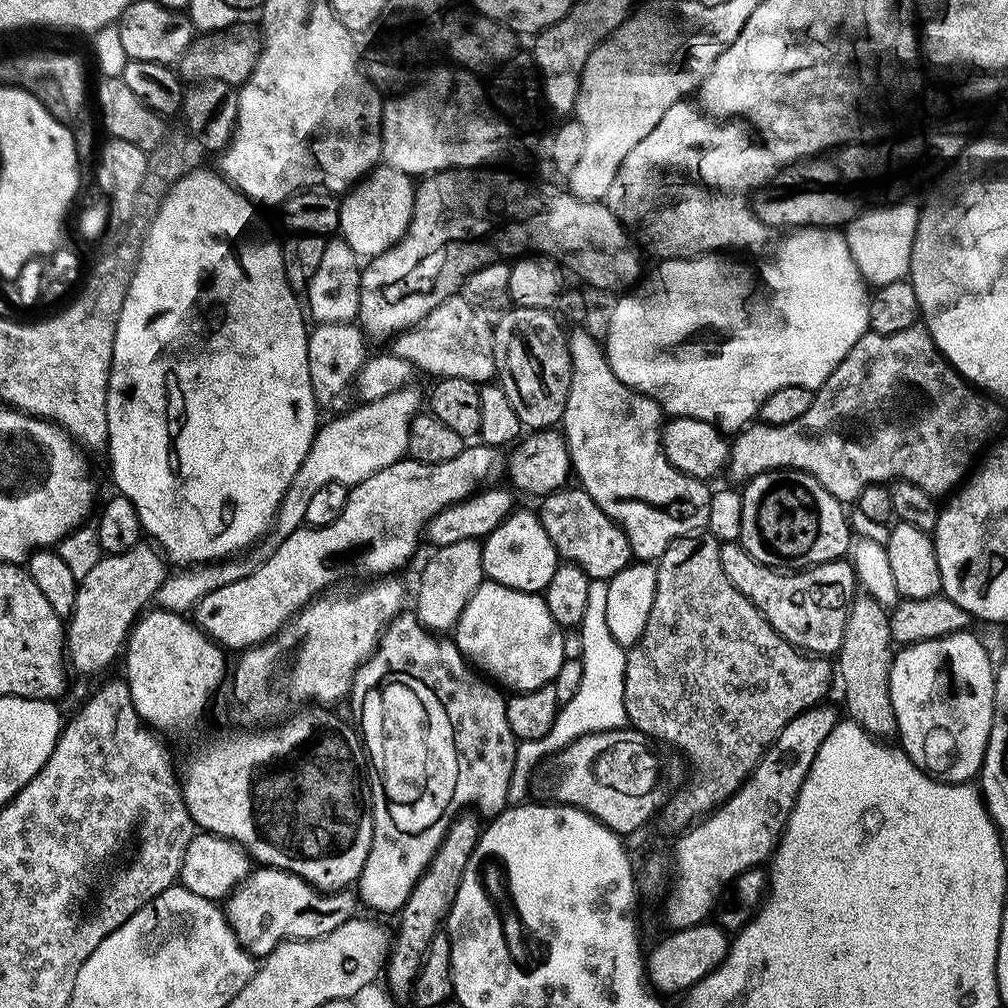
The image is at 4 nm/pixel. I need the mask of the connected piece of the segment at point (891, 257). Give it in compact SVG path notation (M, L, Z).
M912 202L871 209L847 225L846 239L850 246L850 254L861 276L869 285L879 286L898 282L909 275L912 267L912 247L920 221L920 208L908 203Z

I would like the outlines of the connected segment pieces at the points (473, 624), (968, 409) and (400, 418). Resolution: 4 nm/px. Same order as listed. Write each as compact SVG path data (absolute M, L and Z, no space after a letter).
M485 582L478 586L470 602L466 602L466 610L462 610L454 629L454 639L460 653L485 677L517 693L547 688L555 681L566 658L564 632L550 614L543 595Z
M919 323L906 330L900 330L898 334L878 334L869 330L862 338L858 338L858 342L854 342L850 354L846 354L846 358L842 358L842 362L832 371L830 378L826 378L824 385L815 389L809 409L804 414L784 425L753 422L735 433L730 444L726 472L727 475L730 474L734 479L740 480L739 482L747 481L763 472L777 470L805 472L818 478L818 482L822 482L822 486L826 486L826 490L830 490L830 494L834 494L834 498L838 498L841 502L854 502L862 494L862 490L866 490L871 484L887 485L894 480L905 480L914 486L922 486L922 490L926 490L926 494L930 494L933 498L941 498L940 496L944 495L947 497L969 475L974 461L985 451L989 441L997 435L995 432L999 430L1000 423L1004 420L1004 412L999 407L1003 408L991 395L977 390L952 369L952 364L937 350L928 329Z
M414 387L400 388L385 397L361 403L361 408L330 421L325 428L323 425L317 431L310 454L306 454L306 462L302 462L298 474L294 474L294 482L290 482L280 510L276 513L274 532L277 532L277 537L288 536L304 524L306 505L310 503L310 498L314 498L317 490L322 490L322 486L351 486L370 478L370 474L405 459L408 450L408 423L422 408L422 392L420 396L419 390Z

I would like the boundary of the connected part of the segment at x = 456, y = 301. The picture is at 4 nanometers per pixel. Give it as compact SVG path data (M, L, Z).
M462 294L446 298L422 322L404 332L398 332L390 340L390 352L412 364L413 369L433 372L433 377L453 376L466 378L483 385L497 375L494 360L493 325L487 315L476 311L476 307Z

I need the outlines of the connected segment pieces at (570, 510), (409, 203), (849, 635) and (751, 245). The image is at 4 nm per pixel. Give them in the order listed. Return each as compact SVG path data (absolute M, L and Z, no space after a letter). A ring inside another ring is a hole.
M565 486L547 493L541 500L544 501L538 507L540 524L546 534L550 534L550 542L554 542L557 557L569 564L577 564L588 575L589 581L609 582L623 568L633 563L632 547L626 534L583 488Z
M380 164L340 200L338 232L360 258L380 256L404 236L413 214L415 183L406 173Z
M867 594L857 595L852 601L852 607L848 609L844 641L838 653L838 680L844 683L847 719L861 724L870 735L877 738L892 738L898 732L888 681L894 655L893 649L888 649L894 644L889 617L886 608L875 598Z
M687 99L677 101L670 106L658 126L651 130L650 134L642 142L638 142L631 150L630 154L623 158L621 168L614 178L613 185L606 197L606 203L610 211L622 221L633 233L641 232L648 239L648 244L657 252L657 257L671 258L673 260L686 260L689 256L703 256L705 254L716 254L720 248L749 248L750 251L756 252L768 240L770 229L767 224L763 224L756 217L756 210L753 204L754 195L752 192L759 193L763 184L768 184L778 172L778 161L770 154L770 150L754 135L753 129L747 123L741 122L736 118L713 118L705 114L695 103L690 103Z

